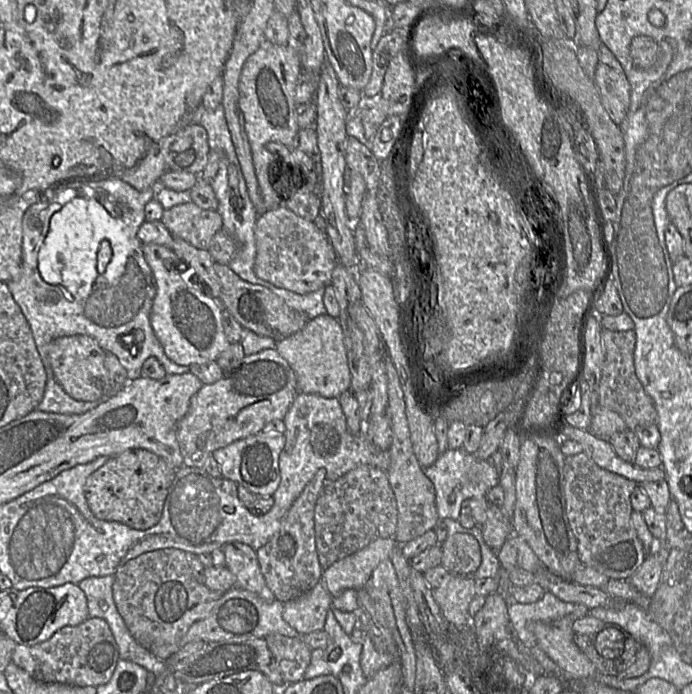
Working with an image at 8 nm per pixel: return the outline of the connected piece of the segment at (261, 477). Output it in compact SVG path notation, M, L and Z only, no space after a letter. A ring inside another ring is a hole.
M260 431L215 450L212 457L219 464L222 477L259 496L272 496L281 479L278 460L284 445L284 433Z

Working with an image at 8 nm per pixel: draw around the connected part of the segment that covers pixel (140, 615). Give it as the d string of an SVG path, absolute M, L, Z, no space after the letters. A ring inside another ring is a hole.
M165 548L146 552L120 566L113 575L113 600L132 637L142 647L148 648L152 641L163 640L177 643L189 628L210 615L224 593L209 589L195 580L187 553L176 548Z

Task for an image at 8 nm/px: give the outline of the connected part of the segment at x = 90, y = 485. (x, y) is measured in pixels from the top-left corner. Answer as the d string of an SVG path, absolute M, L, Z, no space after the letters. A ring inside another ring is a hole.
M129 449L109 458L86 480L84 493L93 515L105 521L147 530L161 519L164 503L176 469L146 449Z

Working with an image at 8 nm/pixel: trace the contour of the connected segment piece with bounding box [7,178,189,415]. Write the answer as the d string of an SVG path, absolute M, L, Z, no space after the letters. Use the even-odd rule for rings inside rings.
M114 178L99 181L56 182L47 188L41 194L41 198L25 212L22 219L21 272L18 279L7 282L7 285L30 326L47 374L45 392L37 406L40 411L78 415L95 408L101 402L75 400L56 381L49 363L48 345L59 337L87 335L94 338L106 353L118 358L127 371L128 381L141 377L142 365L149 357L155 357L168 375L189 371L189 366L178 365L166 356L150 325L150 312L156 286L151 268L143 254L143 244L138 239L137 233L145 221L145 206L154 198L157 189L158 187L152 187L145 191L138 191L128 183ZM103 240L109 241L112 257L105 271L99 273L97 255ZM127 334L131 334L132 346L123 342L123 337Z

